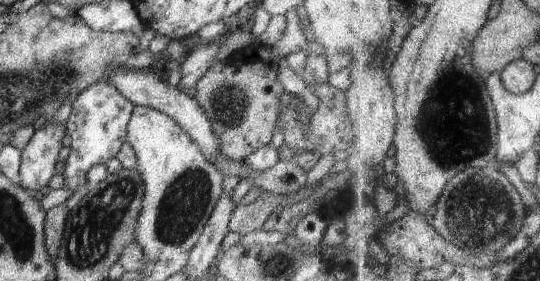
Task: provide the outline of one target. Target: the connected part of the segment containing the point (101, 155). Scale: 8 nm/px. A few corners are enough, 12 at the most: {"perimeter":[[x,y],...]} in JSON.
{"perimeter":[[108,82],[77,95],[63,189],[90,185],[127,142],[134,107]]}

